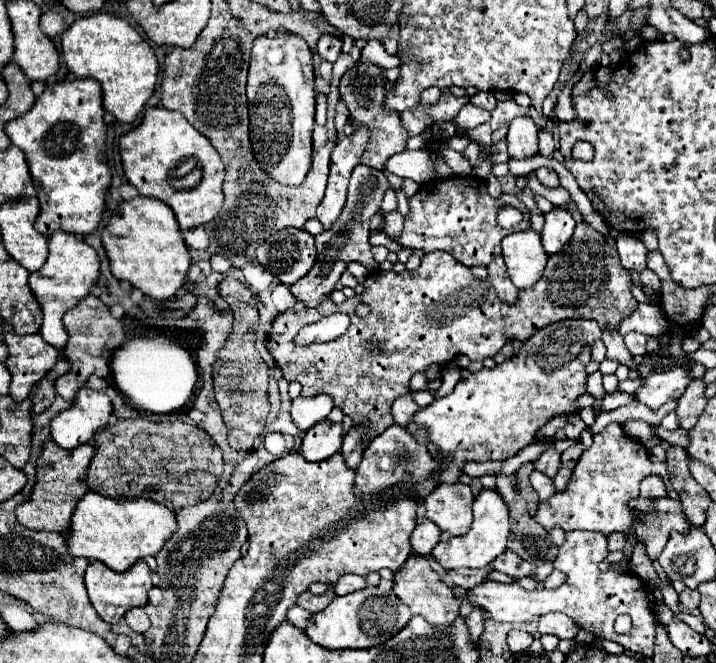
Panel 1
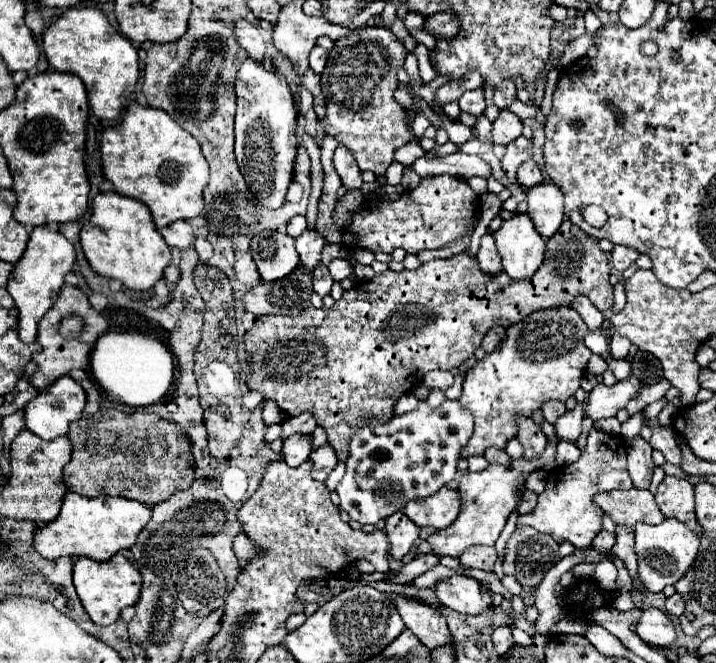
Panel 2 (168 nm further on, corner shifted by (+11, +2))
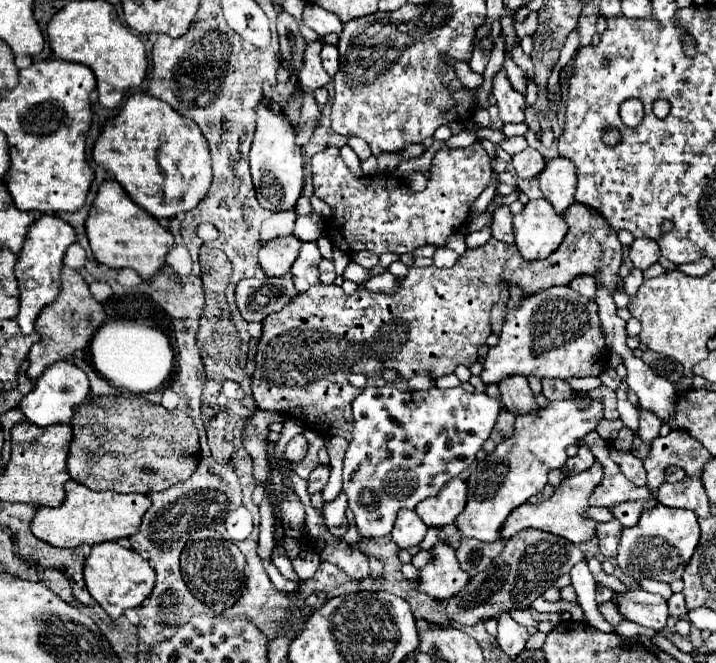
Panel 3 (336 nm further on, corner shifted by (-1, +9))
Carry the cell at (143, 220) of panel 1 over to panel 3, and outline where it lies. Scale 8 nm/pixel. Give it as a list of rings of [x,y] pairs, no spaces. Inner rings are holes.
[[[104,180],[86,218],[86,236],[94,258],[110,268],[132,268],[144,280],[150,280],[162,266],[174,236],[158,224],[146,210],[136,206],[116,180]]]

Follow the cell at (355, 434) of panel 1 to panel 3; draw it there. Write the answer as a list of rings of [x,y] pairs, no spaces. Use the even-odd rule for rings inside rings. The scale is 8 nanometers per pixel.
[[[322,464],[316,470],[312,470],[310,478],[308,478],[308,494],[322,492],[324,486],[326,486],[326,482],[328,482],[328,474],[330,474],[328,466],[322,466]]]

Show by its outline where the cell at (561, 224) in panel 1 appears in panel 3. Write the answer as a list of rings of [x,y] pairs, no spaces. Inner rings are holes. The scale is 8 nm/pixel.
[[[552,158],[546,162],[546,168],[538,180],[544,198],[554,206],[558,214],[564,214],[564,210],[574,202],[576,166],[568,158]]]

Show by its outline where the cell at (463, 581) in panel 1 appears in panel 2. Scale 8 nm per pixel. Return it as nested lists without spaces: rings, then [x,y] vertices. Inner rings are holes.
[[[428,553],[428,555],[420,555],[420,557],[412,559],[408,565],[404,565],[404,567],[400,569],[400,573],[396,575],[396,579],[398,579],[400,583],[412,581],[412,579],[416,579],[418,575],[426,573],[428,569],[436,567],[438,563],[440,563],[440,559],[438,559],[434,553]]]

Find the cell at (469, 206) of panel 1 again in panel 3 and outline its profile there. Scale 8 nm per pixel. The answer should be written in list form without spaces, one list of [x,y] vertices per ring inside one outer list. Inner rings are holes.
[[[480,142],[468,148],[440,148],[432,160],[430,180],[424,192],[412,192],[402,178],[376,172],[372,176],[356,176],[340,158],[334,146],[312,156],[314,194],[324,200],[332,216],[324,222],[326,234],[334,248],[344,254],[370,250],[376,254],[406,254],[418,246],[444,246],[446,238],[456,232],[470,212],[470,204],[490,184],[490,158]]]

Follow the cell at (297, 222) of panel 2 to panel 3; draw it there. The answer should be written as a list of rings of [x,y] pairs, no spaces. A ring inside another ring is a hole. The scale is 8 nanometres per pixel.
[[[308,214],[308,216],[298,216],[296,218],[296,226],[294,226],[294,236],[300,242],[316,242],[320,238],[324,230],[322,220],[316,214]]]

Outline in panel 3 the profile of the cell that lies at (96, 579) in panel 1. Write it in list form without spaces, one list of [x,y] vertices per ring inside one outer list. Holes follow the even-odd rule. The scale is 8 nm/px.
[[[102,542],[92,548],[92,554],[86,558],[84,566],[84,580],[86,588],[92,598],[108,612],[110,618],[122,616],[128,608],[138,608],[150,596],[156,574],[154,568],[134,550],[122,548],[118,542]]]

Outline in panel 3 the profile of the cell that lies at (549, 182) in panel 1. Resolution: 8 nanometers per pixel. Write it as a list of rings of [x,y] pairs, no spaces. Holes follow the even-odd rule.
[[[524,148],[522,152],[512,156],[512,168],[518,178],[536,178],[544,170],[544,156],[534,148]]]

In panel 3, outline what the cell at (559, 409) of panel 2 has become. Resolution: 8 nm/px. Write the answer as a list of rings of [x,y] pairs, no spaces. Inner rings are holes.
[[[544,378],[542,380],[542,394],[548,400],[568,400],[568,394],[572,394],[572,390],[560,378]]]

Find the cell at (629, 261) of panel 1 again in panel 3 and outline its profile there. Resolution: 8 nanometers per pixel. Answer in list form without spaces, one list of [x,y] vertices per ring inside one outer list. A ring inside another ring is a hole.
[[[640,238],[640,240],[634,240],[634,244],[630,246],[630,260],[640,270],[646,270],[652,264],[656,264],[658,258],[660,258],[660,250],[652,240]]]

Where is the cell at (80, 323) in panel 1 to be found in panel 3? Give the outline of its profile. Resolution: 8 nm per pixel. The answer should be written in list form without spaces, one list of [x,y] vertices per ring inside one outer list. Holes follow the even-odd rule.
[[[62,266],[60,278],[62,278],[60,294],[56,296],[56,300],[52,304],[44,306],[44,310],[38,314],[38,318],[34,322],[34,328],[36,328],[36,334],[40,336],[40,340],[28,352],[30,366],[26,370],[26,376],[30,380],[36,380],[42,374],[42,370],[48,368],[52,362],[68,360],[74,354],[74,350],[84,350],[88,346],[92,334],[104,324],[104,318],[106,318],[102,304],[92,298],[88,284],[76,270]]]

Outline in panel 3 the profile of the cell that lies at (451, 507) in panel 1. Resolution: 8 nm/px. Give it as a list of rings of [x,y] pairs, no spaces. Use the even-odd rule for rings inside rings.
[[[452,478],[442,490],[426,498],[416,506],[416,514],[426,526],[448,526],[456,520],[456,516],[464,510],[466,506],[466,484],[460,478]]]

